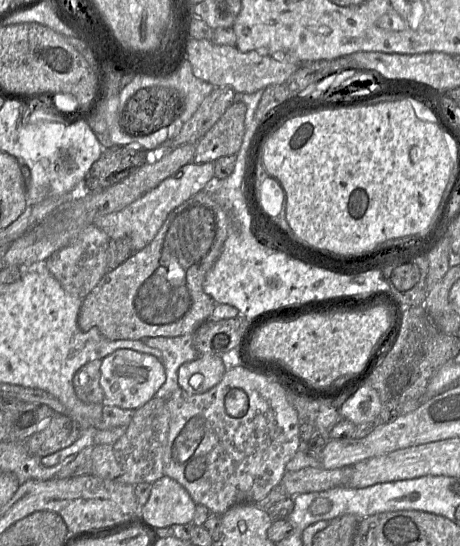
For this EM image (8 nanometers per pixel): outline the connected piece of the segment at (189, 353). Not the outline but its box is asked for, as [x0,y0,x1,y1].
[144,334,198,400]

